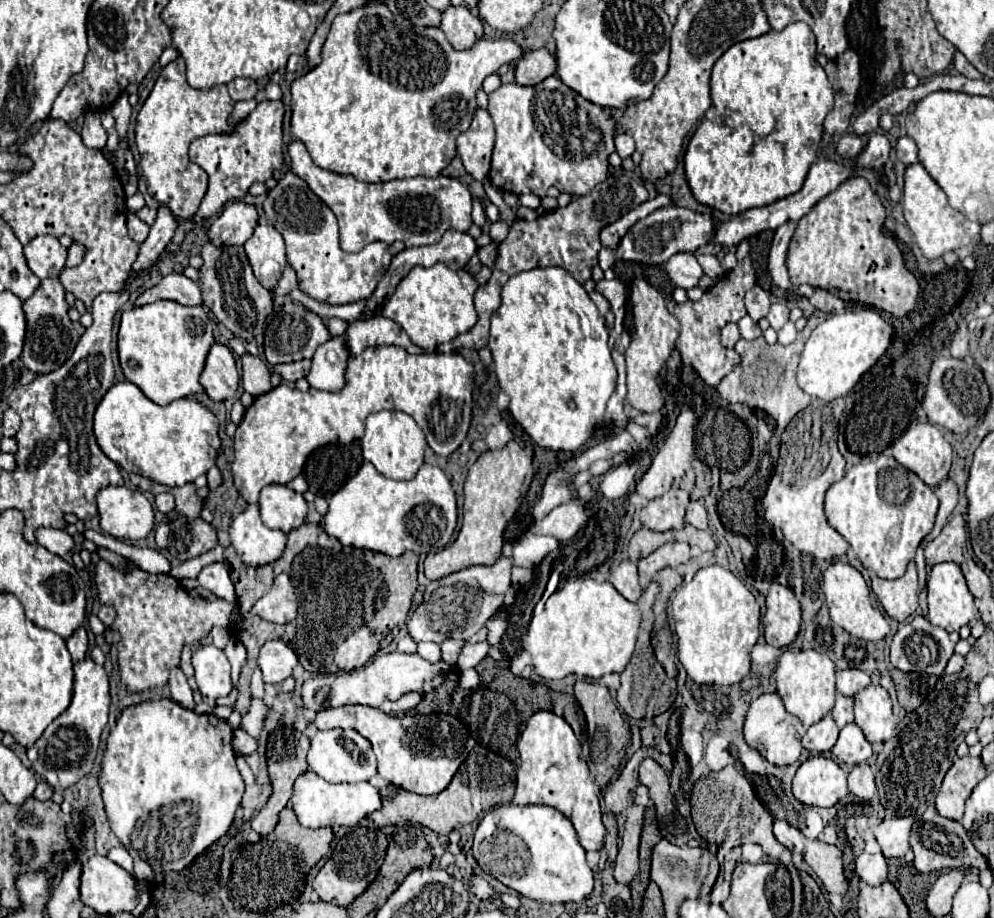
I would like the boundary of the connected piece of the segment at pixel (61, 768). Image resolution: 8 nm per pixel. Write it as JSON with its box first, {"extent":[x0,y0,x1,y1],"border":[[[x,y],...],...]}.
{"extent":[30,658,108,788],"border":[[[90,658],[74,664],[74,696],[70,706],[44,730],[44,734],[36,740],[34,748],[30,750],[32,756],[32,770],[40,774],[48,784],[68,788],[84,778],[94,764],[98,754],[100,732],[108,722],[108,674],[102,666],[94,664]]]}

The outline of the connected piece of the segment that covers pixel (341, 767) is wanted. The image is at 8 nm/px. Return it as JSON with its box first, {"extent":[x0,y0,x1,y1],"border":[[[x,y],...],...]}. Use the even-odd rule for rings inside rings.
{"extent":[308,730,376,782],"border":[[[322,730],[312,738],[312,748],[308,752],[308,766],[322,776],[326,782],[362,782],[376,776],[376,756],[372,744],[362,738],[356,730]]]}

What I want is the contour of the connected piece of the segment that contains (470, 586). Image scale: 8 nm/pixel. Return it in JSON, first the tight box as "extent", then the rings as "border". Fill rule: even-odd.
{"extent":[408,558,512,644],"border":[[[498,558],[492,566],[470,566],[430,582],[422,604],[408,620],[408,634],[414,638],[414,642],[432,640],[436,644],[444,642],[446,638],[470,638],[502,606],[504,594],[510,586],[510,570],[512,558]]]}

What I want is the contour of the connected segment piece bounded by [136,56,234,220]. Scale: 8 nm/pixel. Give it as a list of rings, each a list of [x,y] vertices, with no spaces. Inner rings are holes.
[[[180,56],[164,66],[136,118],[136,146],[140,152],[140,168],[148,184],[148,194],[162,206],[168,206],[174,216],[182,220],[192,218],[198,212],[208,188],[208,176],[198,164],[190,162],[188,146],[200,136],[230,132],[228,116],[234,108],[226,86],[196,90],[188,86],[184,70],[184,60]]]

